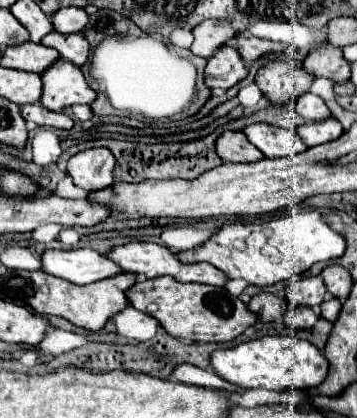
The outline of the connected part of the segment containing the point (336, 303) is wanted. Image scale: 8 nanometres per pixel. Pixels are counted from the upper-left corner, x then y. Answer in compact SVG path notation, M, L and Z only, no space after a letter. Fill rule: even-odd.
M329 298L321 304L321 316L329 322L335 322L337 316L339 316L339 310L341 310L341 300L335 300L335 298Z

